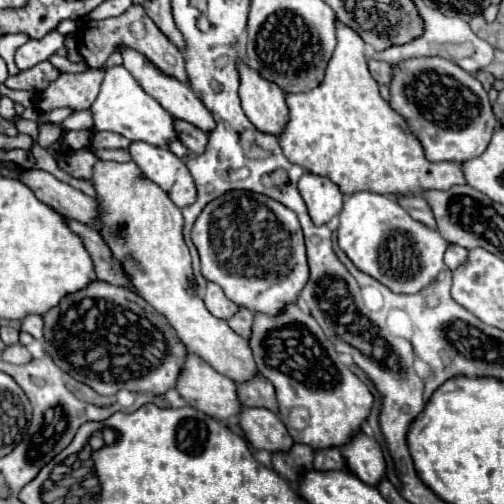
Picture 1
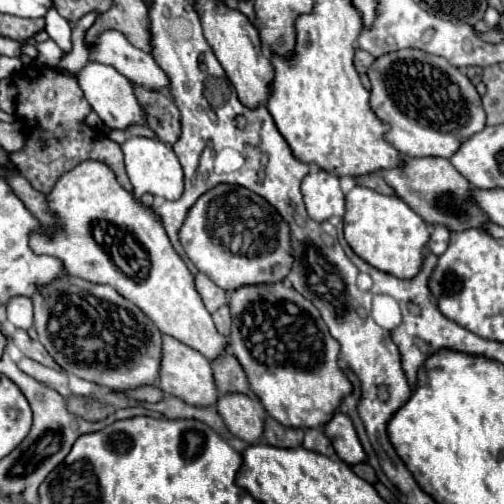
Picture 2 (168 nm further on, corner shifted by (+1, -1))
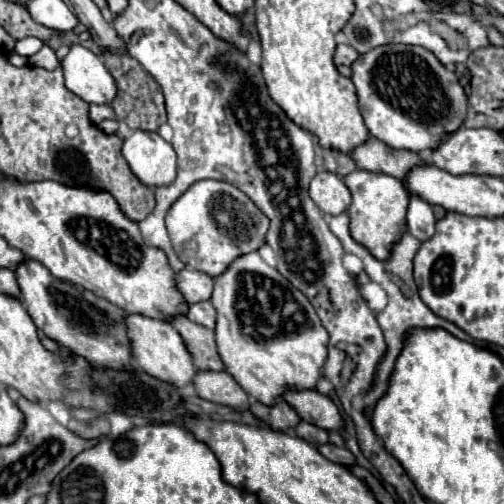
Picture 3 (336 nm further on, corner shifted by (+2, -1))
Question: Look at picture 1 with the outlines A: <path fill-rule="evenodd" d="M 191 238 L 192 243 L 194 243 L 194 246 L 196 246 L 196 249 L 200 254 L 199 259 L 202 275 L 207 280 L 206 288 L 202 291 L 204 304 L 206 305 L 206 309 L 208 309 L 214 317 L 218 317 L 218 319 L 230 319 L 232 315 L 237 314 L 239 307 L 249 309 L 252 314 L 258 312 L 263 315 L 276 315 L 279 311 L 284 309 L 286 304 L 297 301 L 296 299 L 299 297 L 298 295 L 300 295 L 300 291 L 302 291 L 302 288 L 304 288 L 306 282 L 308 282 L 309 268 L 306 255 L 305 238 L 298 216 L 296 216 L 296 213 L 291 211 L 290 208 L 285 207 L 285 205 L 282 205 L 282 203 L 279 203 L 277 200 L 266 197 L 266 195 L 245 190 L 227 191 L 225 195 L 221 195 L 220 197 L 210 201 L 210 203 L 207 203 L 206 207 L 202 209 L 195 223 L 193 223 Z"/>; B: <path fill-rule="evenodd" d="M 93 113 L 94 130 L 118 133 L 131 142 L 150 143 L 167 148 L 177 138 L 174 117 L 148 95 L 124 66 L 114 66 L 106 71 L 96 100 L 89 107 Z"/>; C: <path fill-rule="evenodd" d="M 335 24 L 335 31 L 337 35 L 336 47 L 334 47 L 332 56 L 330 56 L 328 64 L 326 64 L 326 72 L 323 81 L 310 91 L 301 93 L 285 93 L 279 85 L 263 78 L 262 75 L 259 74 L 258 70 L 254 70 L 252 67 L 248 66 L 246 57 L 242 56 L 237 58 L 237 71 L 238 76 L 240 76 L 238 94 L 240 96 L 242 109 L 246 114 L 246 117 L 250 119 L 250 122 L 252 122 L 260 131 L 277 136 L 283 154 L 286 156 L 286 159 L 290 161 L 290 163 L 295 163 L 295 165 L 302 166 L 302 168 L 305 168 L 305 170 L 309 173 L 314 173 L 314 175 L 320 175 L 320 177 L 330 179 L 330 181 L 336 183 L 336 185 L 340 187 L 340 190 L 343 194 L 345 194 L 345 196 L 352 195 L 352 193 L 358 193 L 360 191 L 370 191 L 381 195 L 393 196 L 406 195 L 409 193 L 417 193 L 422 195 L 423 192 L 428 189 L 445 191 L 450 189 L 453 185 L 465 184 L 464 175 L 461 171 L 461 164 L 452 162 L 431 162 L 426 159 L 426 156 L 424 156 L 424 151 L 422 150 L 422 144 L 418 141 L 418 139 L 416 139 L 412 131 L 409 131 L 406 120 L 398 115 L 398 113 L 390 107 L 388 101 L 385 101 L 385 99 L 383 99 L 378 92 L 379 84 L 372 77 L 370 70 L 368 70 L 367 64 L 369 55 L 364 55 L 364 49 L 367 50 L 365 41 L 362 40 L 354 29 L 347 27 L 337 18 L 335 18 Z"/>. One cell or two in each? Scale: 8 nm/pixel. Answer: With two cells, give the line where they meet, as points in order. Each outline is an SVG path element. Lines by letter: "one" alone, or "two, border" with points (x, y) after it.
A: two, border (207, 281), (215, 282), (239, 306)
B: one
C: two, border (285, 93), (287, 120), (281, 132), (276, 135)

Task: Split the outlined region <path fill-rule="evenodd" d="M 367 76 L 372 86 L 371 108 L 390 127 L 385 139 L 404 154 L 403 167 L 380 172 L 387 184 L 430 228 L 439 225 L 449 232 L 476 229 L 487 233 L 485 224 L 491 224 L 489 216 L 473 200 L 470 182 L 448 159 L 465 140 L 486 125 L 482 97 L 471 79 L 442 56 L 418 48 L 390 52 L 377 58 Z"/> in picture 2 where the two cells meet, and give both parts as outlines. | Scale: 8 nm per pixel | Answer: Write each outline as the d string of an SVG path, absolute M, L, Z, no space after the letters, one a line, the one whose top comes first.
M418 48L390 52L375 60L367 71L367 76L372 86L371 108L390 127L389 132L385 134L385 139L404 154L404 157L451 158L465 140L485 128L486 112L483 109L482 97L475 90L475 85L462 69L451 66L442 56L429 54Z
M404 157L405 165L393 170L381 171L383 178L389 186L395 189L397 197L404 200L411 210L430 228L439 225L447 228L449 232L464 232L476 229L486 232L485 224L491 224L489 216L481 210L481 206L473 200L472 185L463 178L451 161L445 158L410 158Z

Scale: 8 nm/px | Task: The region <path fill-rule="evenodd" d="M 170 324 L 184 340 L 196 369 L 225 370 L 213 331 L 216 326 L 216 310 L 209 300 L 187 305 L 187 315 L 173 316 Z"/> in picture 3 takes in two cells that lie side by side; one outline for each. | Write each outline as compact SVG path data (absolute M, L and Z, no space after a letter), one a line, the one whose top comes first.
M209 300L187 305L187 317L189 317L191 322L201 324L208 329L215 329L216 310L212 307L212 303L210 303Z
M184 314L173 316L170 319L170 324L184 340L196 369L225 370L220 354L218 354L213 329L191 322L189 317Z

